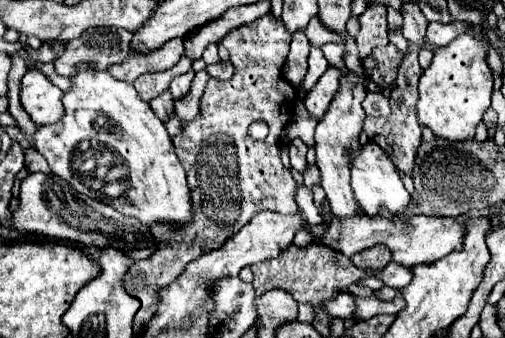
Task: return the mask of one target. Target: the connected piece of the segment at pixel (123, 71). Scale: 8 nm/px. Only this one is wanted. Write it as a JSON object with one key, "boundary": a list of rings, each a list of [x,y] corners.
{"boundary":[[[173,38],[165,42],[161,48],[151,52],[133,50],[125,62],[109,68],[109,74],[123,82],[135,82],[141,74],[147,72],[163,72],[173,68],[183,54],[183,38]]]}

